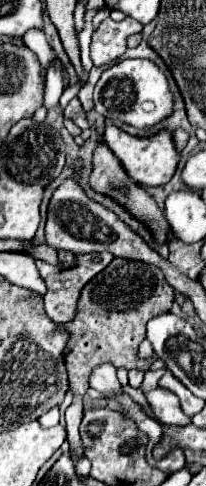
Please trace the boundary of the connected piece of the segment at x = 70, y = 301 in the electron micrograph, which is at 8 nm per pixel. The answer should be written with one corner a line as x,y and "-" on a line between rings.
58,251
58,265
52,265
52,263
46,263
42,259
36,259
36,267
42,275
42,279
46,281
48,285
48,293
44,295
44,305
46,305
46,313
48,317
54,321
54,323
66,323
74,317
74,311
76,311
76,301
78,301
78,293
80,289
96,275
100,273
110,261
114,259
112,253
86,253
86,255
74,255
74,253
68,253
68,251

